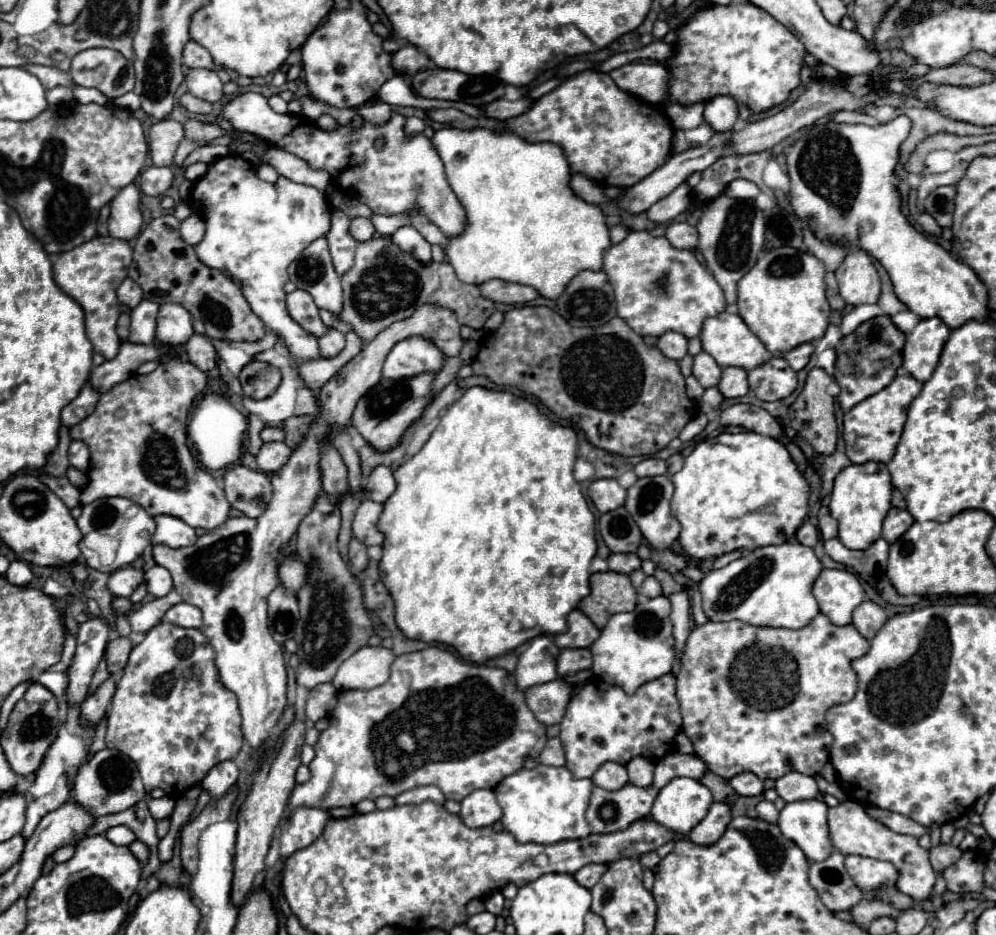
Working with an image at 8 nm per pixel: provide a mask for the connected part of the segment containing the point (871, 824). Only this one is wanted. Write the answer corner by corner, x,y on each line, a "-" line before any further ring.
845,799
837,807
829,807
827,821
829,821
829,837
833,841
833,847
839,853
843,853
843,855
859,855
861,853
871,859
891,861
899,871
897,889
901,893
913,897
915,901
929,899
937,875
929,863
929,851
919,847
915,837
899,835
899,833
891,831
889,827
883,827
883,823
879,823
877,819
871,819
867,815
865,807
853,799

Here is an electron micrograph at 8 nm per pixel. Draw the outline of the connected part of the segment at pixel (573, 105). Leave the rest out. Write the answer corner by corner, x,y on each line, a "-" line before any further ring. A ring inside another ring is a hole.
581,71
557,89
543,95
533,103
533,107
509,121
497,119
475,119
459,109
431,109
427,111
431,121
449,123
451,127
473,129
473,127
507,127
525,141
551,141
563,147
571,173
583,173
597,183
631,187
659,169
671,157
671,137
673,125
661,109
631,97
629,93
617,91
617,85
607,73

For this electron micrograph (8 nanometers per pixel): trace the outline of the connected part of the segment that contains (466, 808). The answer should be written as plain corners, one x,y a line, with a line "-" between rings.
477,789
461,801
459,817
467,827
491,827
503,815
491,789

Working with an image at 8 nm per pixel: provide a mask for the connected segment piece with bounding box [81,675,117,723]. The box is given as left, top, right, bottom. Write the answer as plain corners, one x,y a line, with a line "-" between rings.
111,675
107,681
99,685
99,689
89,695
81,707
81,721
83,723
99,723
105,717
107,705
111,703
117,689
117,679

